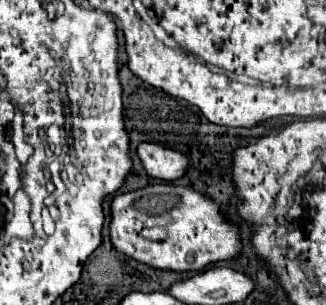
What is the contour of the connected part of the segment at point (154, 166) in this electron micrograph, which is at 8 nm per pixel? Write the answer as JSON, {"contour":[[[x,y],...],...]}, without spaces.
{"contour":[[[143,143],[139,145],[137,155],[143,161],[143,167],[147,169],[147,173],[161,181],[177,181],[189,169],[189,157],[169,147]]]}

